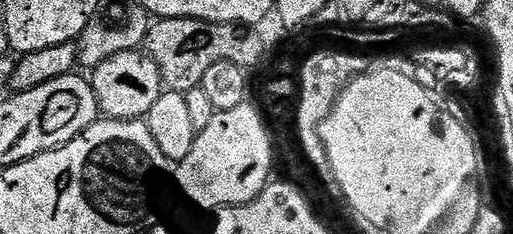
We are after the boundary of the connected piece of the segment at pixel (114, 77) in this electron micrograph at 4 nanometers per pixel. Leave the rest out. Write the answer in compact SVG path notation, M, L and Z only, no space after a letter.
M139 48L118 51L103 59L90 73L92 90L96 96L96 108L105 118L114 121L135 121L147 118L150 107L164 89L164 80L158 71L158 63Z

